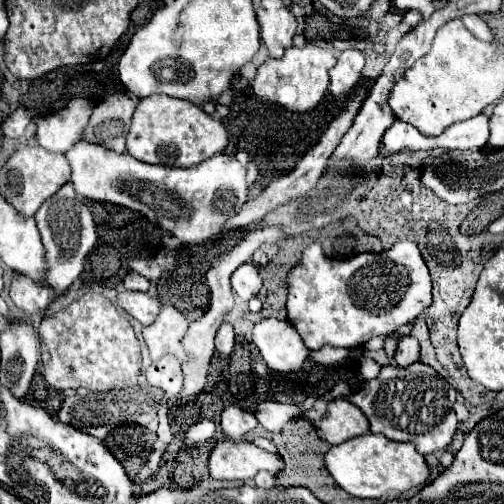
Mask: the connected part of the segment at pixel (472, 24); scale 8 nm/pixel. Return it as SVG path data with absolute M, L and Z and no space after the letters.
M464 16L464 18L460 18L460 20L464 22L464 26L466 26L476 38L480 38L480 40L484 40L484 42L494 42L494 36L492 36L490 28L488 28L478 16Z

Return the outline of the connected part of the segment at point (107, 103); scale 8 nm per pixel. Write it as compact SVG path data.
M134 94L108 96L94 108L90 122L82 134L82 140L108 146L118 154L126 152L124 142L130 130L130 116L134 114L138 100L140 98L136 98Z

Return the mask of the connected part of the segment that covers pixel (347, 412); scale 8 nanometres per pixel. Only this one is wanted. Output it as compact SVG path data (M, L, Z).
M334 400L318 424L318 436L328 444L340 444L370 432L364 412L348 400Z

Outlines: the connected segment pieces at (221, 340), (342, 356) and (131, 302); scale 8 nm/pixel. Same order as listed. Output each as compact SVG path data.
M224 322L224 324L220 326L218 334L216 334L216 350L218 350L220 354L230 354L232 348L234 348L234 338L236 338L234 326L228 324L228 322Z
M322 346L320 350L310 352L310 358L316 364L324 364L324 366L339 365L349 357L349 350L346 348L332 348L332 346Z
M120 292L118 304L144 326L150 326L160 312L160 300L152 292Z

